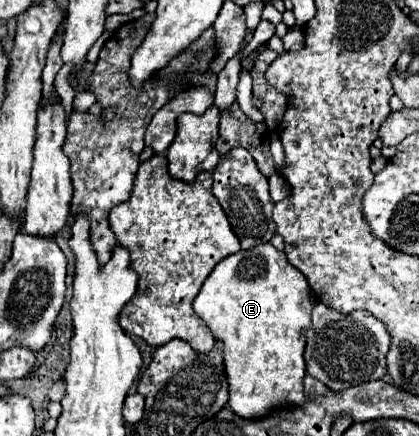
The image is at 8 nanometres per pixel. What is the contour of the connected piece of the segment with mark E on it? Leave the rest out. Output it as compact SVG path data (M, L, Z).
M258 244L250 250L240 250L224 258L212 274L206 278L200 294L194 298L194 312L212 332L214 340L222 342L224 372L228 380L228 408L244 420L260 420L278 410L304 406L304 386L302 378L306 374L304 366L304 344L306 328L310 328L310 308L312 292L302 276L288 260L284 252L278 252L270 244Z

